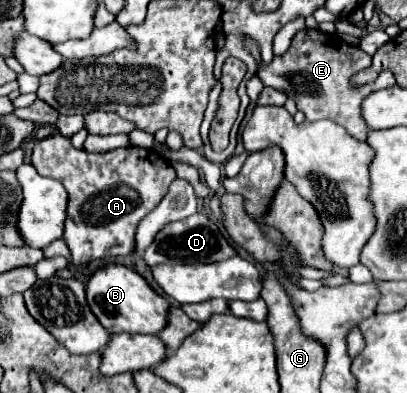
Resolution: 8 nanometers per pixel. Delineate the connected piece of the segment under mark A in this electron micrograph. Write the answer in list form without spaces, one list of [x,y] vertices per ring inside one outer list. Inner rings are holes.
[[[56,131],[34,145],[32,165],[40,175],[60,181],[68,191],[62,239],[70,249],[72,265],[130,255],[138,223],[156,209],[176,179],[176,169],[154,149],[124,147],[110,153],[86,153],[74,149],[70,139]]]

